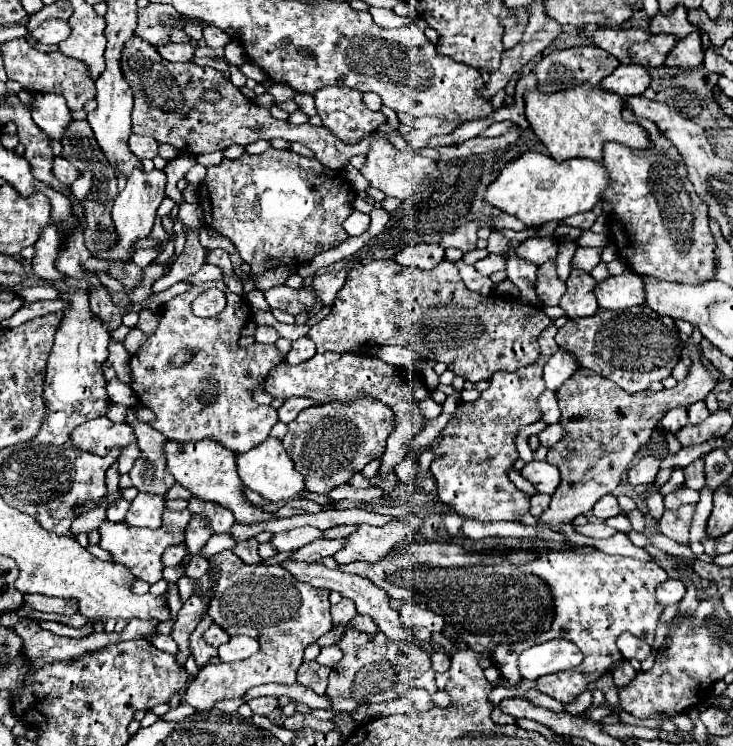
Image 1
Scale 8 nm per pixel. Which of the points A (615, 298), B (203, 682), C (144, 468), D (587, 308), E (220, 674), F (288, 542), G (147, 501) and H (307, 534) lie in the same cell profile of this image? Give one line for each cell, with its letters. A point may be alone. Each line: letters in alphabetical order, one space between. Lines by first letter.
A
B E
C
D
F H
G

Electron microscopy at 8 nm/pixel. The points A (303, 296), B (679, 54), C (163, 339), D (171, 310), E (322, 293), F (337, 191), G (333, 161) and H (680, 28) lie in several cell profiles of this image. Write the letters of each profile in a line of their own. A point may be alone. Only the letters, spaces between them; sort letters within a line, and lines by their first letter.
A
B
C D
E
F
G
H

